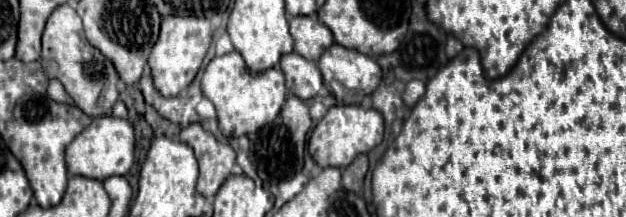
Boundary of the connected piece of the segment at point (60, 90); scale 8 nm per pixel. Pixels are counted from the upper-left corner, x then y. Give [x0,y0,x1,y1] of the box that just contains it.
[48,79,68,103]

